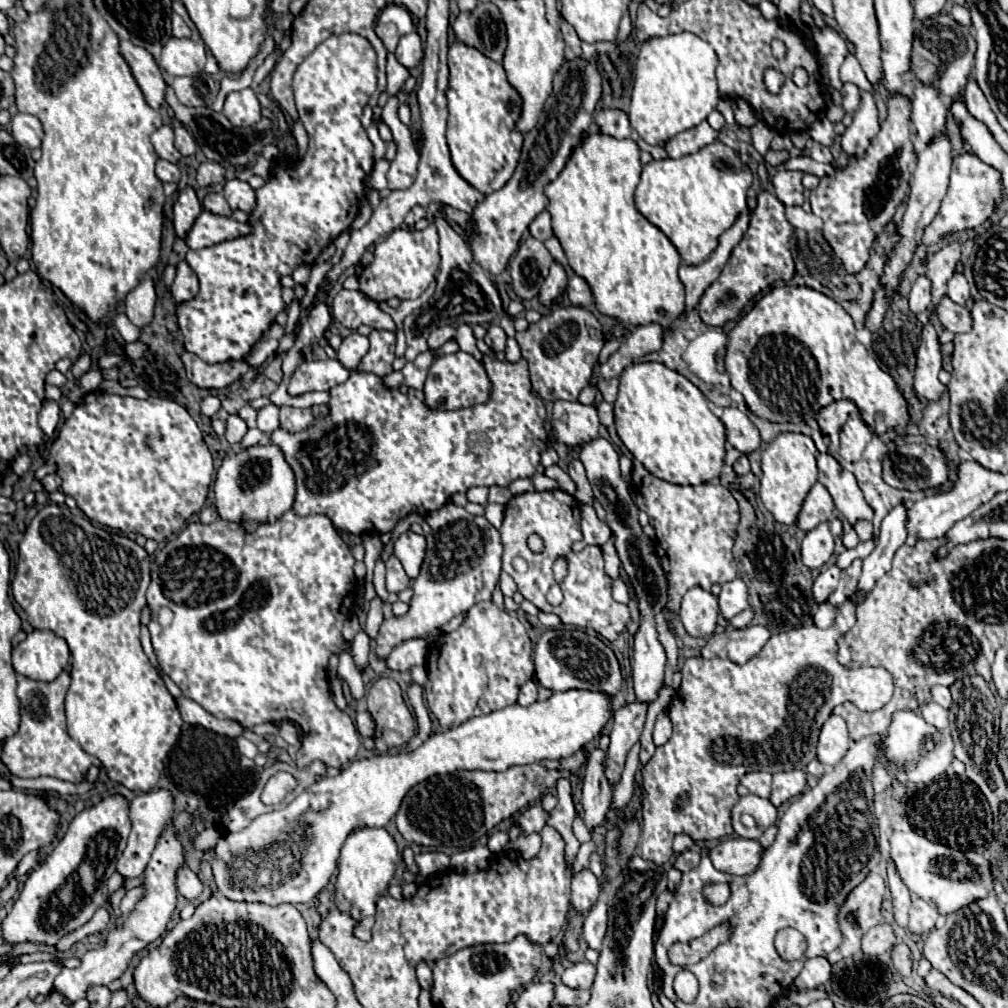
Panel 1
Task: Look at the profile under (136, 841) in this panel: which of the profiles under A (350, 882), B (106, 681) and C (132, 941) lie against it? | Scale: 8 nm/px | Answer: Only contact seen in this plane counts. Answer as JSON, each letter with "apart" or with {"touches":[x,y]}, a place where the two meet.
{"A":"apart","B":{"touches":[148,790]},"C":{"touches":[156,842]}}

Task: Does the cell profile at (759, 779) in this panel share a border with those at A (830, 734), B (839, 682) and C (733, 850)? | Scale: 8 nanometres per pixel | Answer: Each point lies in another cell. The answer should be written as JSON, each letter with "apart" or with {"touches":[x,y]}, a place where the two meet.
{"A":"apart","B":{"touches":[753,771]},"C":"apart"}

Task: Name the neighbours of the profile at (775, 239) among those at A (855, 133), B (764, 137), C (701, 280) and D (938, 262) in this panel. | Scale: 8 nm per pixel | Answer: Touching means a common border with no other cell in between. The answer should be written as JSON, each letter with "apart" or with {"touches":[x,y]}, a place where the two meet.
{"A":"apart","B":"apart","C":{"touches":[724,264]},"D":"apart"}

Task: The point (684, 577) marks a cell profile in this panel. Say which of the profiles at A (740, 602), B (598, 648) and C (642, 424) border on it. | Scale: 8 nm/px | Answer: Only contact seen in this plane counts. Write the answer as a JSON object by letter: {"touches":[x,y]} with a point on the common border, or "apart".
{"A":{"touches":[729,581]},"B":"apart","C":{"touches":[669,481]}}

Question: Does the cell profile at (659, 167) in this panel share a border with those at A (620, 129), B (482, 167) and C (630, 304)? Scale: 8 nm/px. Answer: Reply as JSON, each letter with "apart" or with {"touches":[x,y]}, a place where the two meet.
{"A":"apart","B":"apart","C":{"touches":[650,221]}}

